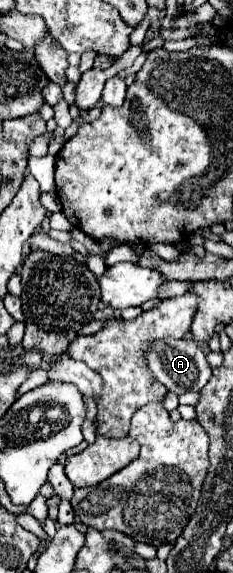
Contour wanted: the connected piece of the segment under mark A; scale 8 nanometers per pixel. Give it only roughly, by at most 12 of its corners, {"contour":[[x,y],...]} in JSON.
{"contour":[[190,337],[158,339],[146,365],[176,395],[212,375]]}

